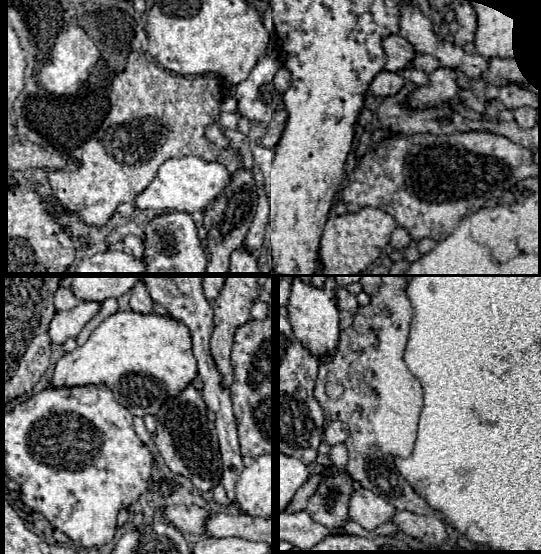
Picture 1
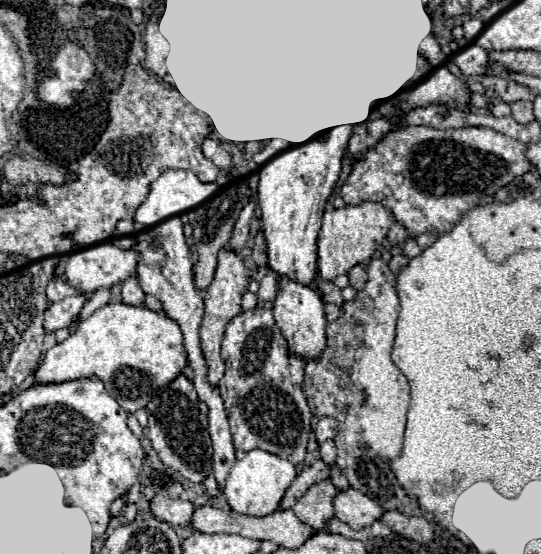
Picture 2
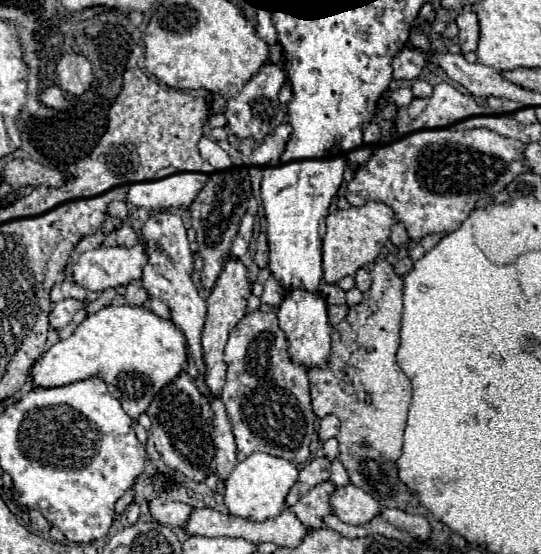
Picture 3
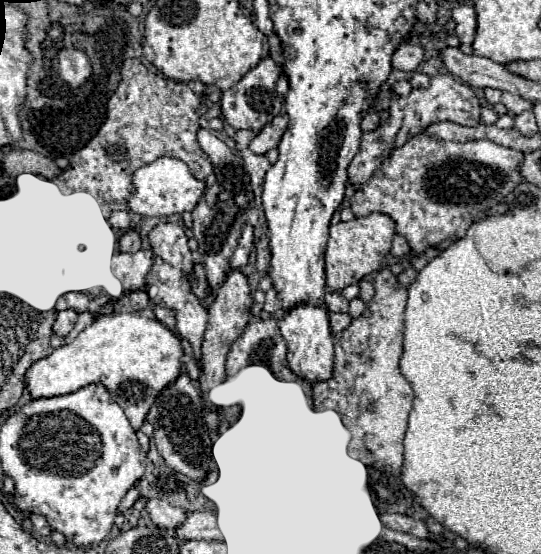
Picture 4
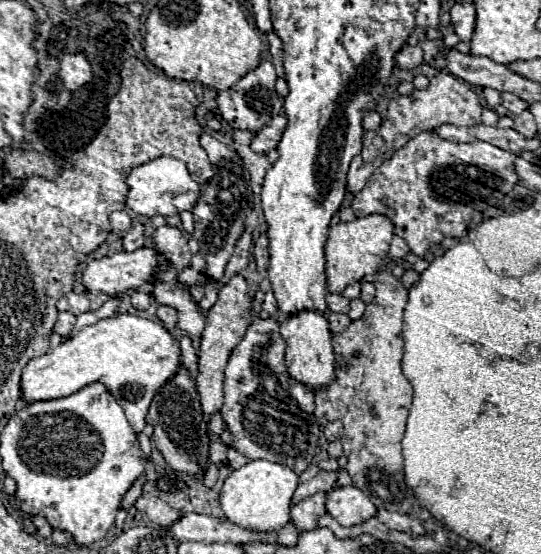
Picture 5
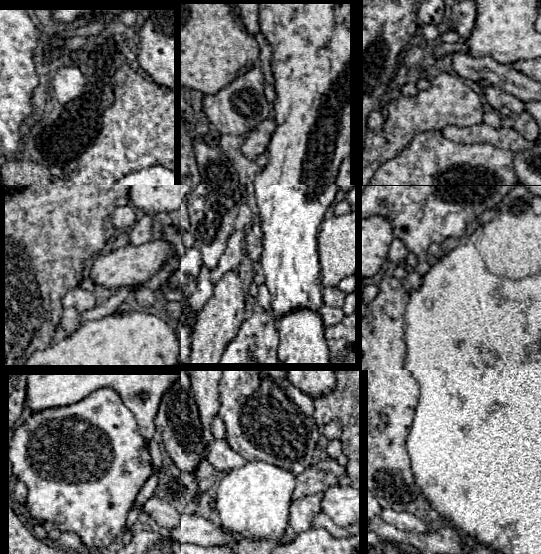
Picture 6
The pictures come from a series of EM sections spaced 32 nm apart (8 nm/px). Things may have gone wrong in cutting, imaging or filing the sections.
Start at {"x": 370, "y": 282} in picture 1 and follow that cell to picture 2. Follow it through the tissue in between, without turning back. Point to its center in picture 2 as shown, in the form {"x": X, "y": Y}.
{"x": 359, "y": 277}

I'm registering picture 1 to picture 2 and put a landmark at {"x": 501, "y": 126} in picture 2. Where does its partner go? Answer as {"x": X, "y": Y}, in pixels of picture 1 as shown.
{"x": 503, "y": 133}

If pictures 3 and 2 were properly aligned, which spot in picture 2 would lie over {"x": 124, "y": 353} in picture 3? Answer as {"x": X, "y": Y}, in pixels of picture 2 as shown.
{"x": 122, "y": 352}

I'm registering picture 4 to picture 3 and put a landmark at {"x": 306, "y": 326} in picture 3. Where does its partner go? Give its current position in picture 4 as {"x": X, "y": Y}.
{"x": 308, "y": 334}

